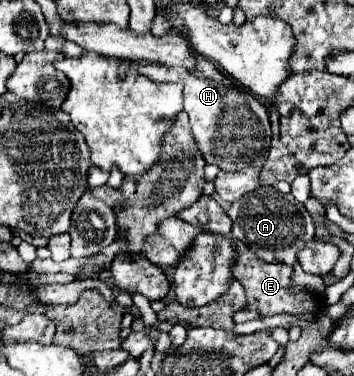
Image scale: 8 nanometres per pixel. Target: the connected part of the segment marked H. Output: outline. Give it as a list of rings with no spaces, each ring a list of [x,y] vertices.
[[[196,55],[196,67],[140,65],[138,73],[156,83],[184,83],[184,111],[192,125],[192,135],[206,163],[216,163],[224,171],[242,171],[262,167],[270,147],[270,121],[266,107],[240,85],[234,85],[218,67],[202,55]]]

